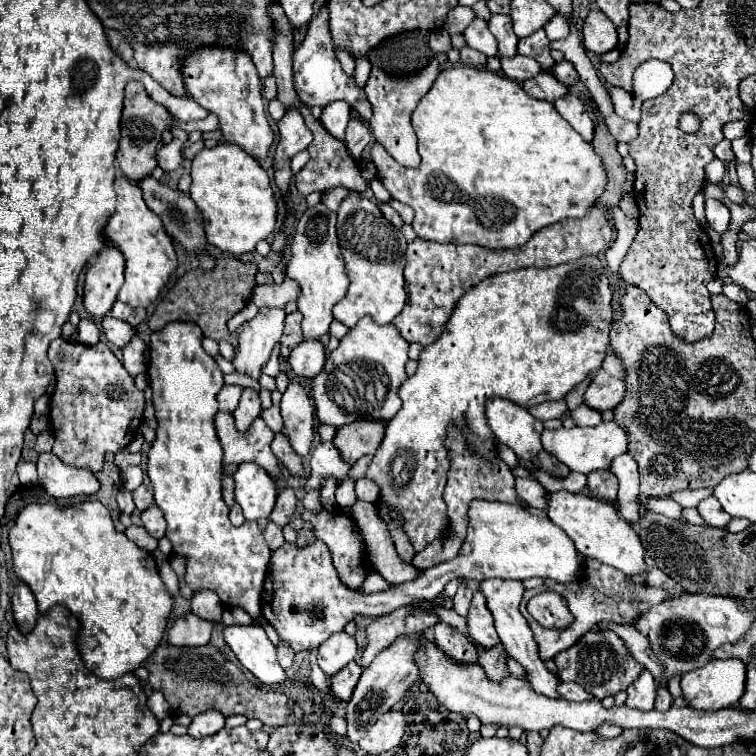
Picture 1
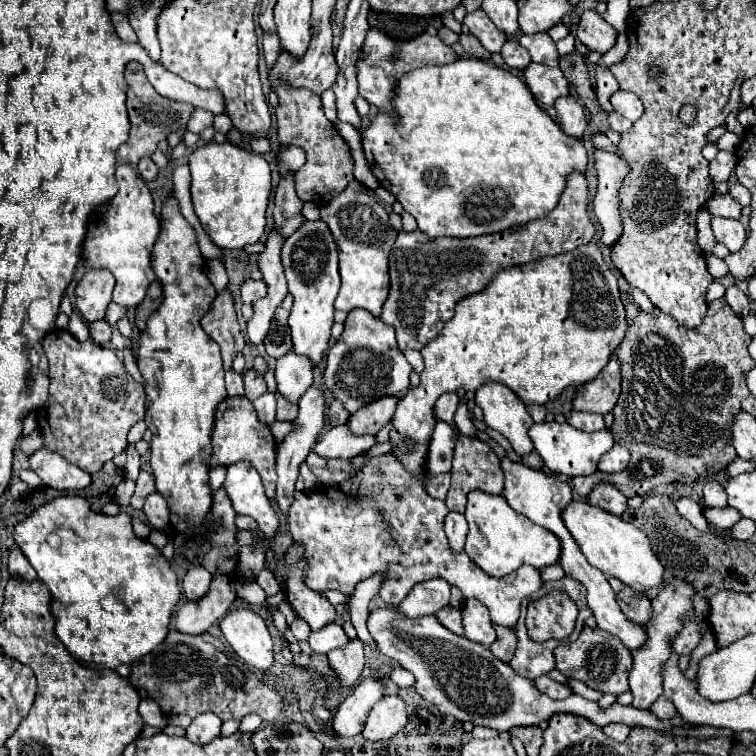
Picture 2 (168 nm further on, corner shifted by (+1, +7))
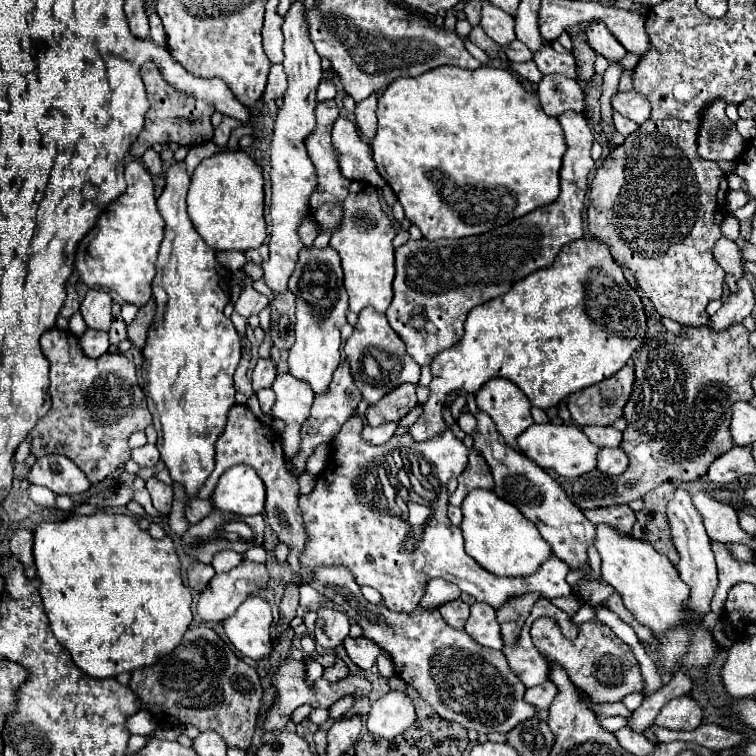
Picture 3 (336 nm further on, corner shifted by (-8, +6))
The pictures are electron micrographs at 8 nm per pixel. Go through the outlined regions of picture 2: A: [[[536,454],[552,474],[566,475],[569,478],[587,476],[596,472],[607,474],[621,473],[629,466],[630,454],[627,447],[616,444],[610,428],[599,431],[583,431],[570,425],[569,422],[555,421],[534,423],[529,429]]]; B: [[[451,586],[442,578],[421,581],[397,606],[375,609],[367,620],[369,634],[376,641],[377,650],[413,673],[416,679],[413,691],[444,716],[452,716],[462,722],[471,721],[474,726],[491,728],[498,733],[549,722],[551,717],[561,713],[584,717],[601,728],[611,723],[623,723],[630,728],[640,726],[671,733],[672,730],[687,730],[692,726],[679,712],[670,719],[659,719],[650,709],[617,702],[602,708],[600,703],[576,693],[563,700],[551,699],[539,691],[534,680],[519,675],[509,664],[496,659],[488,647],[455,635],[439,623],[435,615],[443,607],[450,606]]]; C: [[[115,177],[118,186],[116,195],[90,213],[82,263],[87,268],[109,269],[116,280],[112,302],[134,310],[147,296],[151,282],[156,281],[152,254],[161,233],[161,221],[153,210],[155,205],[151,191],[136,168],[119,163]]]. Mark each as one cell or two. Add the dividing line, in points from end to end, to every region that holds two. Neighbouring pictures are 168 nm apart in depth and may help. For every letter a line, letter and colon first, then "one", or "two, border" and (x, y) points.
A: two, border (615, 443), (598, 461), (598, 471)
B: two, border (395, 607), (400, 614), (405, 614), (409, 617), (434, 615)
C: one

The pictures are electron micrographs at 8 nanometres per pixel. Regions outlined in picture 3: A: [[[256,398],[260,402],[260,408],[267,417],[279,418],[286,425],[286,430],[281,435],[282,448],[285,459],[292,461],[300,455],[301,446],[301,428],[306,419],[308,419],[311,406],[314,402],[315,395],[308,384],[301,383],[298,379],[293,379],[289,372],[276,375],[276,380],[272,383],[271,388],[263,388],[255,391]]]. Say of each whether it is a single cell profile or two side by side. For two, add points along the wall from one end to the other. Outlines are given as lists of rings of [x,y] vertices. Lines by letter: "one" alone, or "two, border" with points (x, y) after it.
A: two, border (271, 387), (275, 397), (269, 410), (272, 416)

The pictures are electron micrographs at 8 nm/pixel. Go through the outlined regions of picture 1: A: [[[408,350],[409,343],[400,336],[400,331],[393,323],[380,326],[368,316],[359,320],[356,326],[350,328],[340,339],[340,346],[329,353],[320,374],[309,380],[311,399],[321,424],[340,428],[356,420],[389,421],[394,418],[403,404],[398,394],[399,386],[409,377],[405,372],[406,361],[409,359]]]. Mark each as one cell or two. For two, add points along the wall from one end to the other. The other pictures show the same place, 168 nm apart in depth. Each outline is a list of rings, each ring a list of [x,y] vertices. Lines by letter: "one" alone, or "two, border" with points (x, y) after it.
A: one

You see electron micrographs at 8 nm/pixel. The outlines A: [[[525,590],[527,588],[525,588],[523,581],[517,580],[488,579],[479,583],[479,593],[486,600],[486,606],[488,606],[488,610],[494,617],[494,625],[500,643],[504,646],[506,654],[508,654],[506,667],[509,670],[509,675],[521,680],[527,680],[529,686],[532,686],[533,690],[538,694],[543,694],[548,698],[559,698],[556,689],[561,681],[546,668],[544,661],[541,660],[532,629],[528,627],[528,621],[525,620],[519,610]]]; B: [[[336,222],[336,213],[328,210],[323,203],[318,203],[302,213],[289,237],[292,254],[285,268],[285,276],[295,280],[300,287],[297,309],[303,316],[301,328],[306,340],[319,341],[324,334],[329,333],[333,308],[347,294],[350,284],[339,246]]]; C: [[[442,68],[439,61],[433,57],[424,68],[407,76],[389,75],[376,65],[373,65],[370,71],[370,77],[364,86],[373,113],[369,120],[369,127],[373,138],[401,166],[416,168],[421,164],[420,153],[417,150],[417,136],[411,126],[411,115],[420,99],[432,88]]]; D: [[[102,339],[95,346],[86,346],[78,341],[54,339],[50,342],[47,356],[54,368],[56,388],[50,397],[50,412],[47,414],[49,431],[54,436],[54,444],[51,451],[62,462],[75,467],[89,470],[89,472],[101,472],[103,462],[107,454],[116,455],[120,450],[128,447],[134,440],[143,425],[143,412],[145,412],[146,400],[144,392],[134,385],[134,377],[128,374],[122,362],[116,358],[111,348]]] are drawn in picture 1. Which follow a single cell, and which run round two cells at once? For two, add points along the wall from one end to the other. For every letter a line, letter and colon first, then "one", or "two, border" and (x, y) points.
A: two, border (508, 656), (512, 657), (524, 668), (527, 679)
B: one
C: one
D: one

